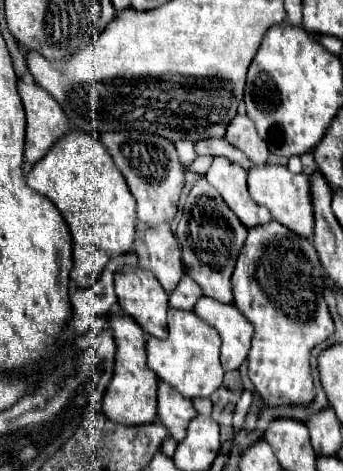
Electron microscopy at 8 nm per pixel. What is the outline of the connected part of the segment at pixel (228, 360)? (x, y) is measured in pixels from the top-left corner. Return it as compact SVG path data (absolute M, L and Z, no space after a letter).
M201 297L193 309L201 319L209 321L221 335L221 365L225 371L239 369L239 365L247 359L251 337L253 337L253 325L239 313L235 305L225 305L221 301Z

